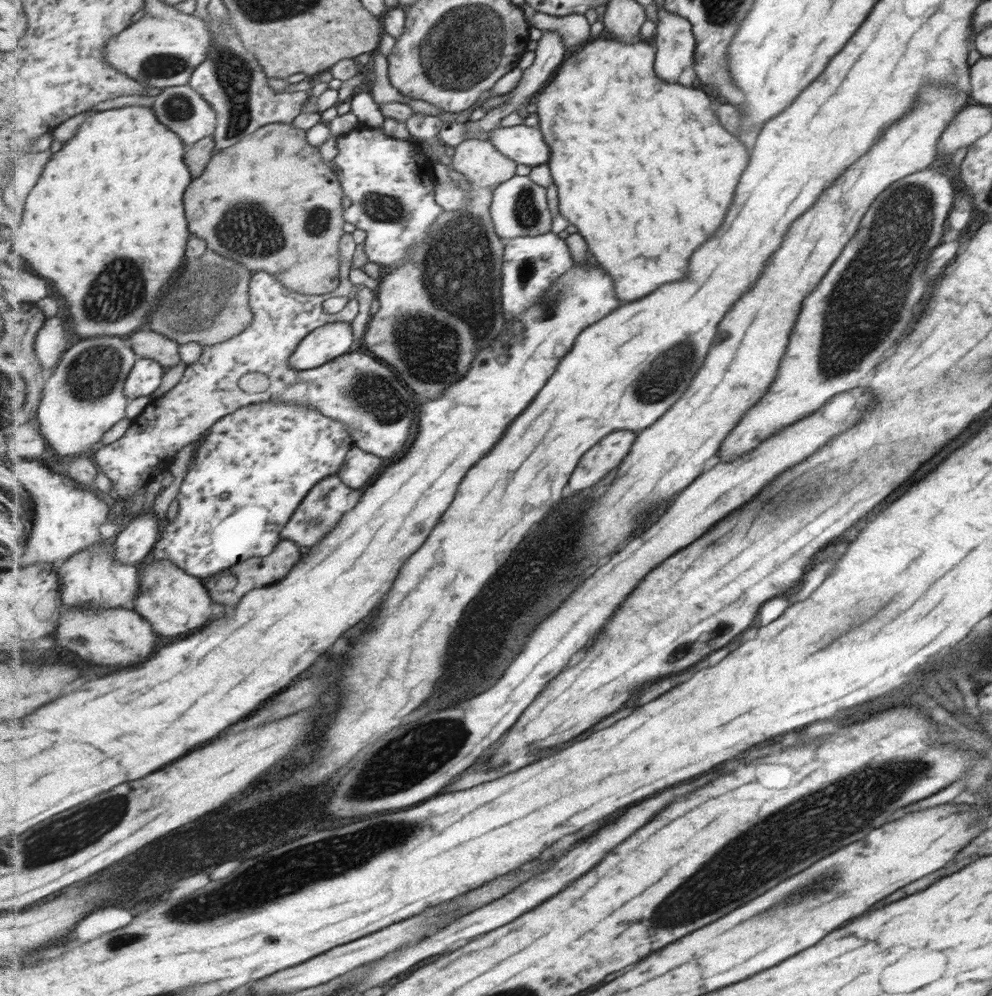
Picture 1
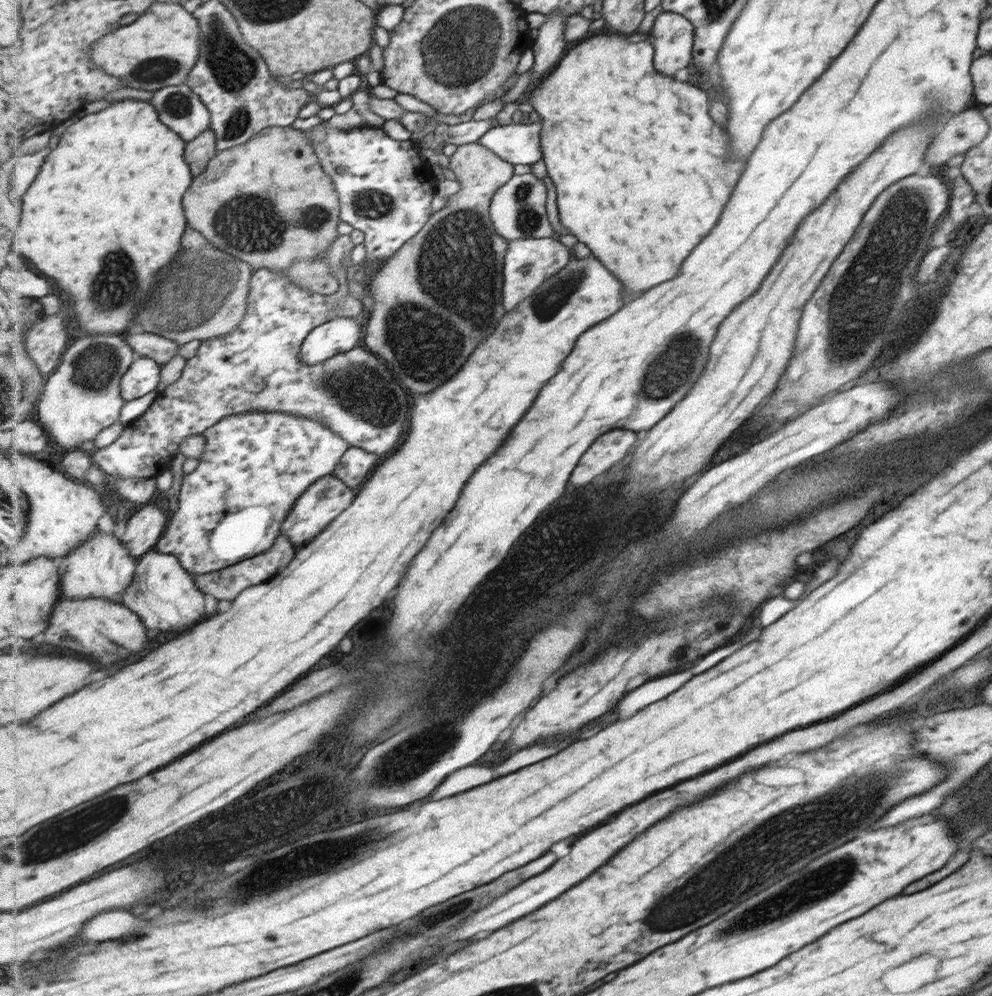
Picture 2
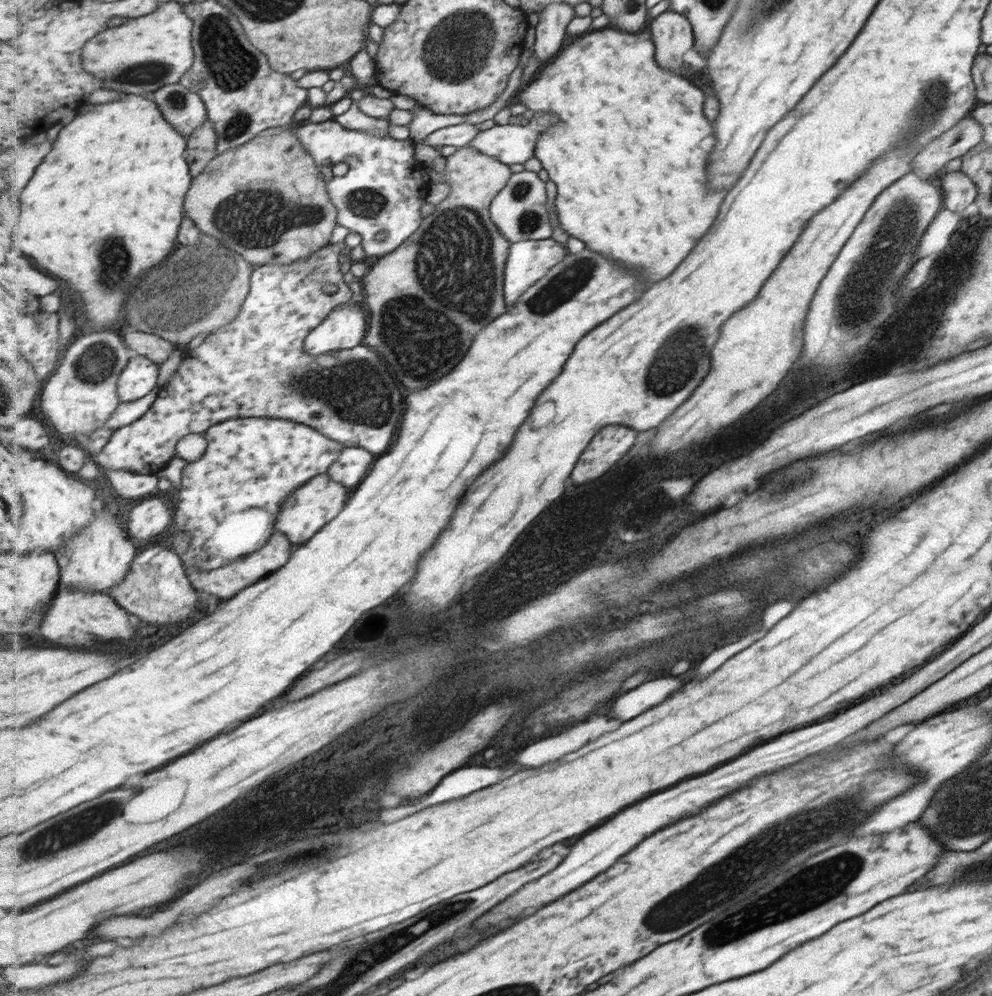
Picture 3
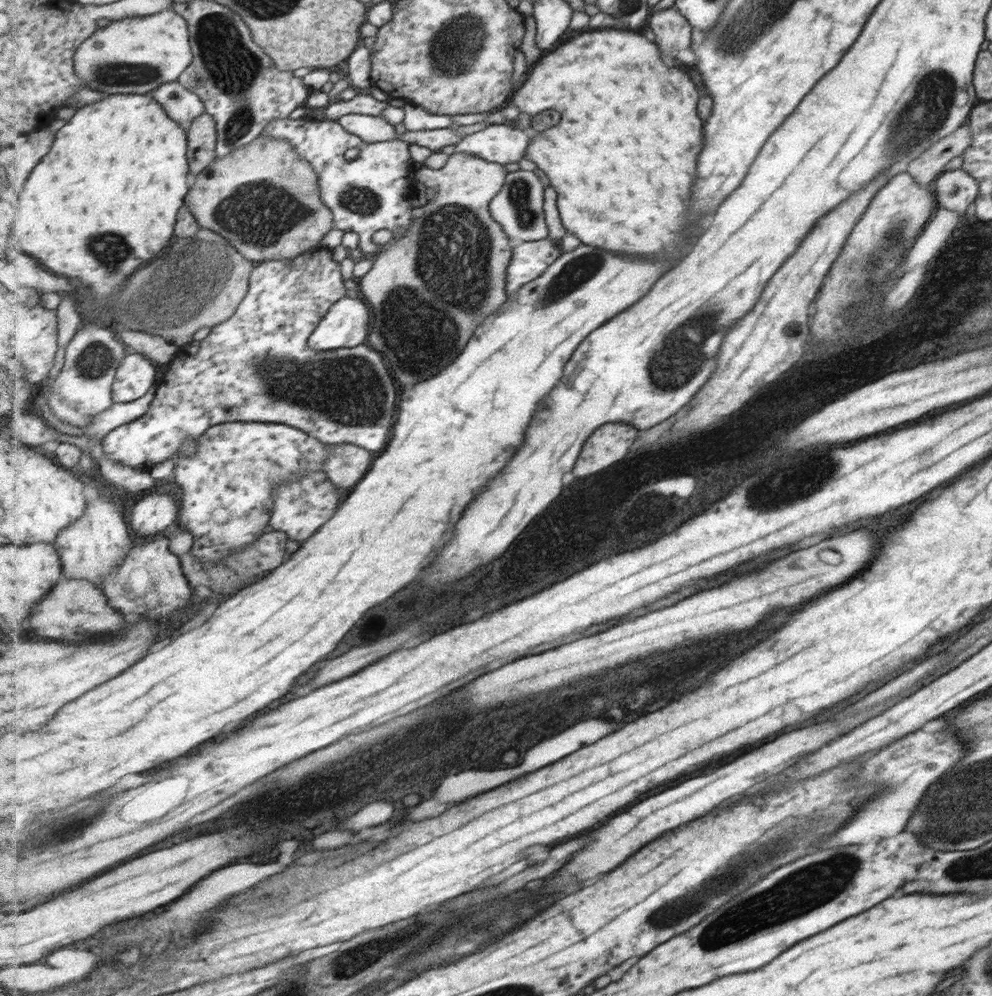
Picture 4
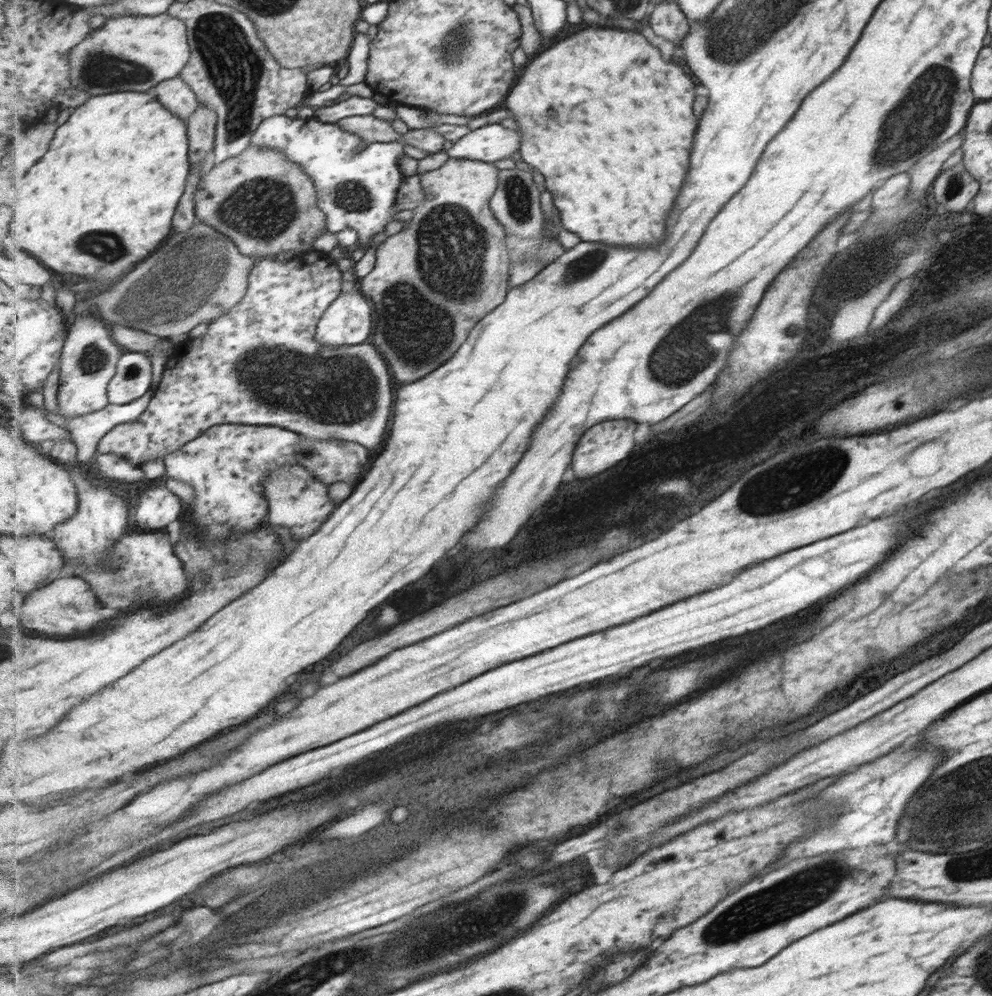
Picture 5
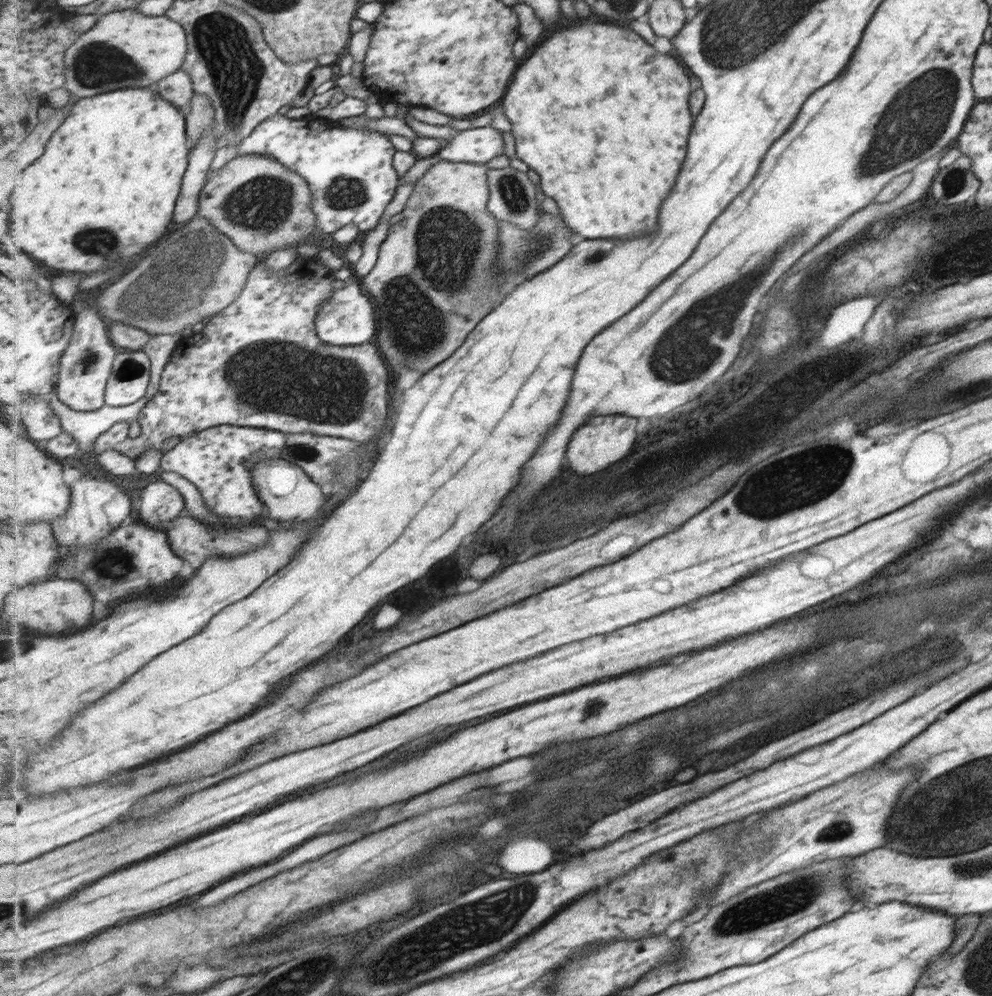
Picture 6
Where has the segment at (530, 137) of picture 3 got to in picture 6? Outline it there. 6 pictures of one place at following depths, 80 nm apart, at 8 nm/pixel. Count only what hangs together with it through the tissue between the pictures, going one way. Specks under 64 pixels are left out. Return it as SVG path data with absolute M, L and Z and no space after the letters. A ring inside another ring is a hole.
M492 126L473 127L472 129L462 130L452 139L447 140L446 147L441 148L437 155L441 160L449 160L451 162L469 162L469 163L486 163L493 160L495 156L503 154L505 150L505 140L503 140L503 132L493 128Z

